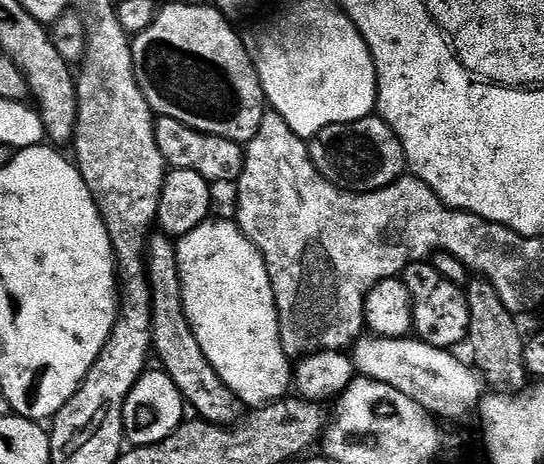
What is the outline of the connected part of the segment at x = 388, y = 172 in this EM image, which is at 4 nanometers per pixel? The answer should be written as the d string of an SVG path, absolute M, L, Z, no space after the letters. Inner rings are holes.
M377 115L364 117L355 123L327 127L322 133L318 133L316 137L308 142L308 148L310 159L323 179L337 186L340 190L358 195L373 193L377 189L387 187L392 181L402 176L407 169L405 152L399 143L399 139L389 130L389 124L381 120L380 116Z

